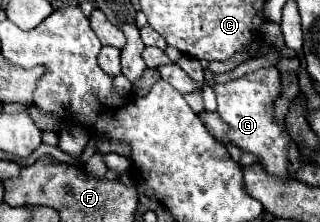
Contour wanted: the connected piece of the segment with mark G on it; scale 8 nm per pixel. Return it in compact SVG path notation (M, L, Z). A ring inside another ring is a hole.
M261 68L255 72L249 72L237 80L215 84L213 86L217 94L217 114L227 124L225 140L223 144L235 144L237 148L255 154L261 158L261 166L267 168L271 176L277 176L281 180L289 178L289 158L287 148L291 144L289 130L285 124L279 124L275 118L275 100L283 94L281 76L277 68Z

